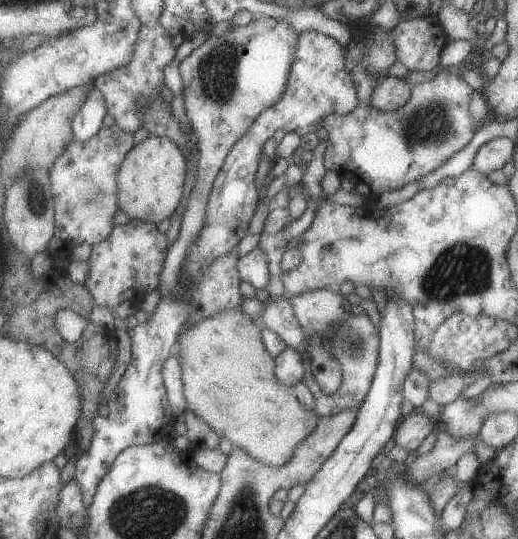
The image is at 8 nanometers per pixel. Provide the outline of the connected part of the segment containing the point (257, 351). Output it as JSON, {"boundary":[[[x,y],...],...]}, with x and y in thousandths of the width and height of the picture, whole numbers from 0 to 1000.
{"boundary":[[[459,575],[425,579],[380,605],[363,603],[346,622],[340,657],[353,685],[357,735],[365,759],[376,763],[413,800],[450,827],[465,829],[517,866],[556,863],[573,831],[612,798],[618,772],[589,753],[533,696],[533,668],[510,640],[504,601]]]}

